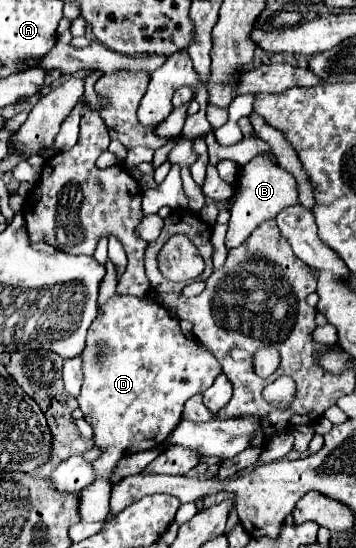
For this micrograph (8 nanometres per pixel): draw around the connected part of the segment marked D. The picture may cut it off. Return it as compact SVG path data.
M114 294L100 308L98 318L90 326L86 348L82 350L82 372L84 380L82 380L82 390L78 394L78 404L86 416L86 422L94 426L94 444L104 452L98 460L92 462L98 480L90 488L84 488L80 492L78 510L84 522L104 522L110 514L108 508L110 482L104 470L114 470L116 462L132 450L140 452L160 446L182 420L182 408L186 400L192 398L194 394L202 394L212 386L214 378L220 374L220 364L204 344L186 338L180 332L178 320L170 316L170 312L164 310L160 304L150 302L148 298Z

